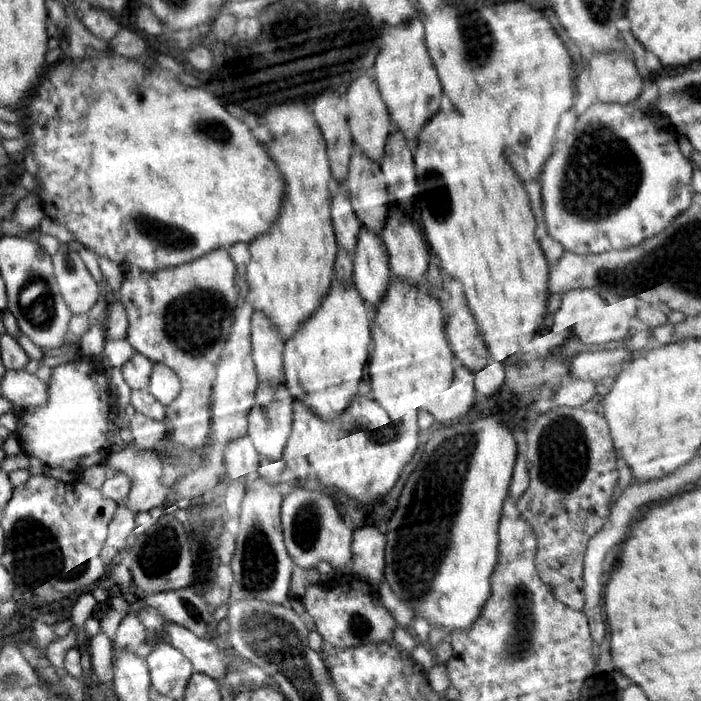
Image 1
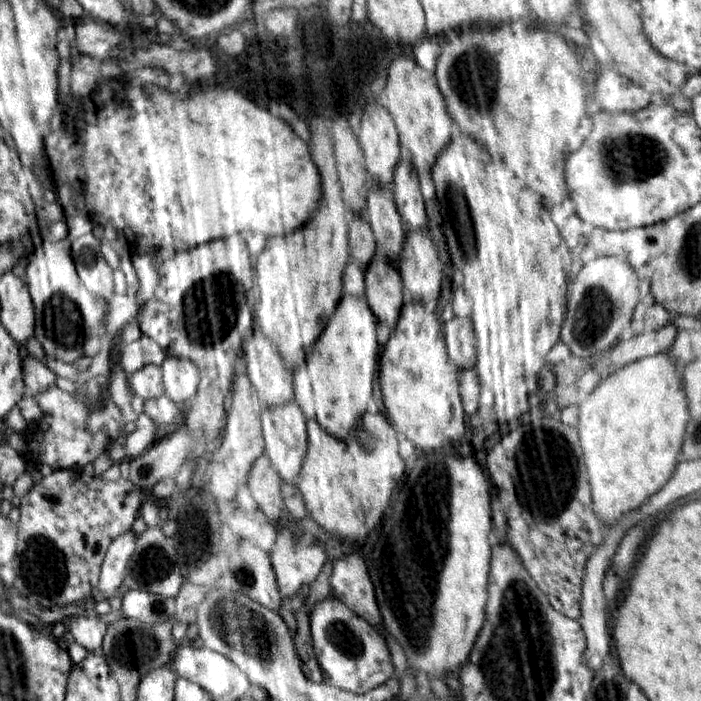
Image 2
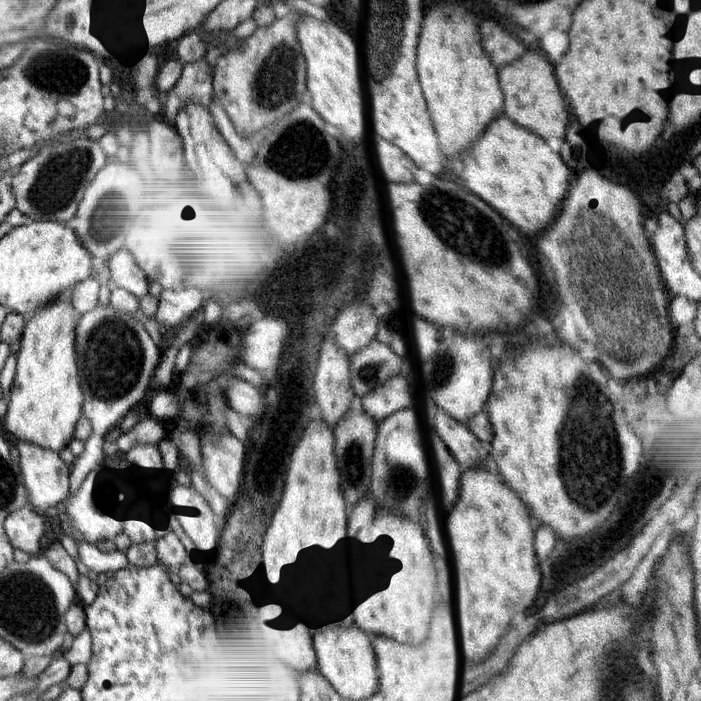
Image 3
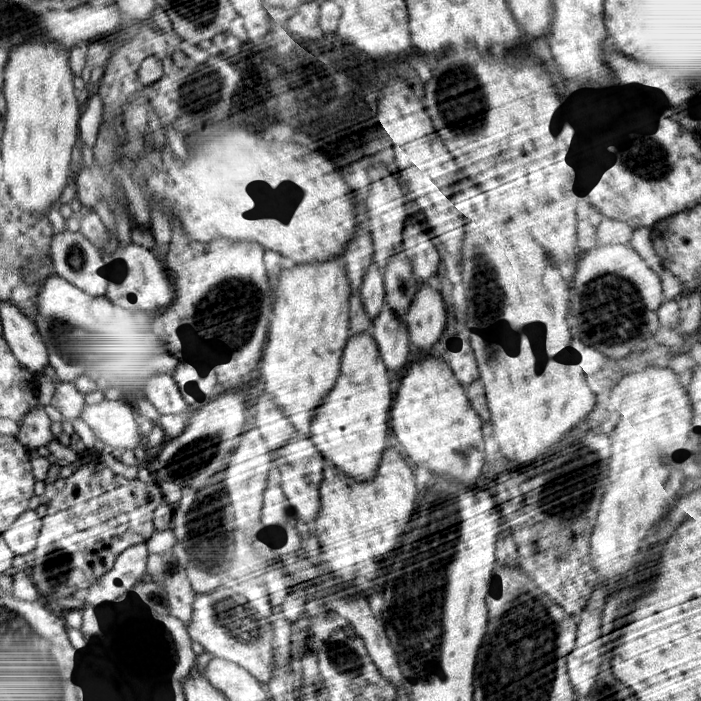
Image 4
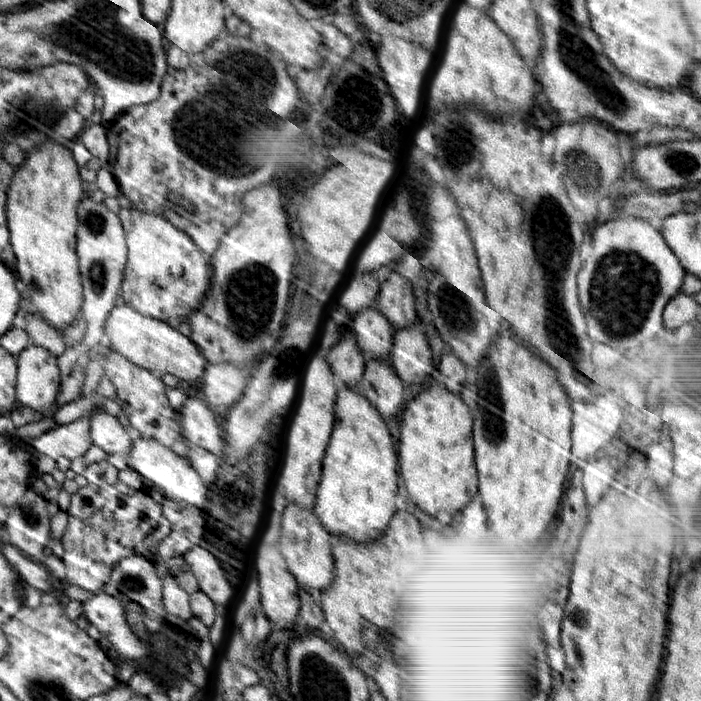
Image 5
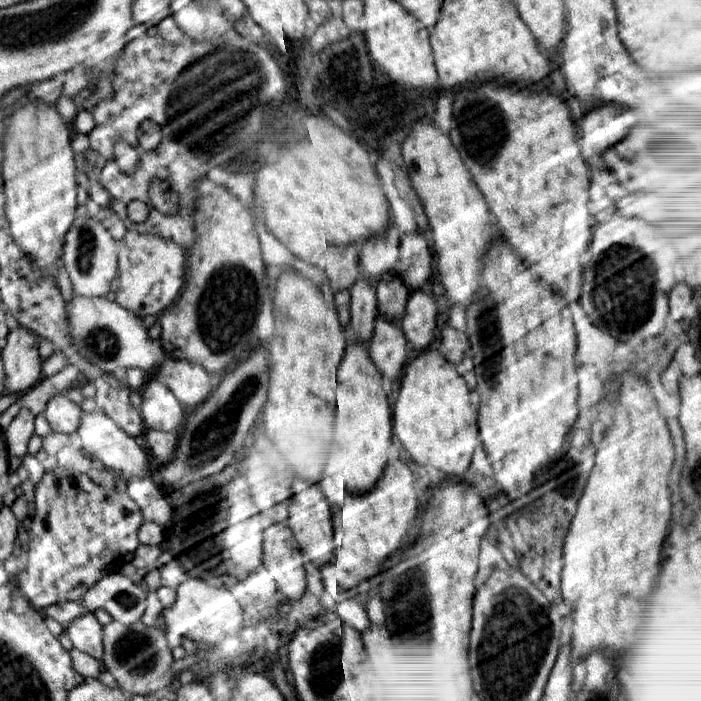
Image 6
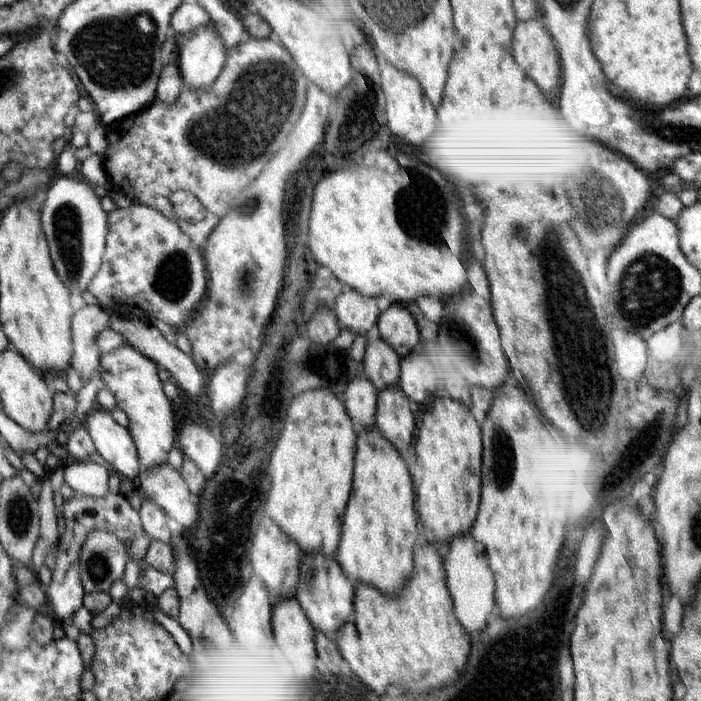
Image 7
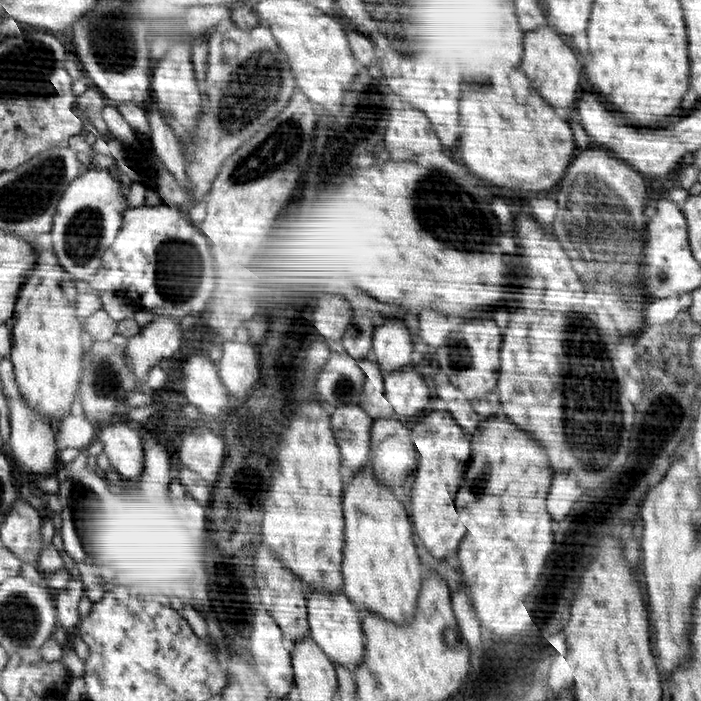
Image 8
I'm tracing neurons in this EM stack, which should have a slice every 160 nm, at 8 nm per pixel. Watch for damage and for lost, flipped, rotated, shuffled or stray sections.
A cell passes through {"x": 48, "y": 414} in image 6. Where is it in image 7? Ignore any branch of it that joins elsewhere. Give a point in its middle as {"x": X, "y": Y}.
{"x": 114, "y": 445}

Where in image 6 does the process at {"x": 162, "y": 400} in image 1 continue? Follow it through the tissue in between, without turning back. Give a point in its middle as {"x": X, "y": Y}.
{"x": 190, "y": 383}

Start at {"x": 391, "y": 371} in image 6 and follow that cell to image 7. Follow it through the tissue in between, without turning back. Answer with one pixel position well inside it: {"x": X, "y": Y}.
{"x": 394, "y": 415}

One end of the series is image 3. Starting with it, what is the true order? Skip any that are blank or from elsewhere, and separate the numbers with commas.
3, 8, 7, 5, 6, 4, 2, 1

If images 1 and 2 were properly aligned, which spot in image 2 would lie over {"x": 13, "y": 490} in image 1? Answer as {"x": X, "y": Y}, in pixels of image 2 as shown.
{"x": 18, "y": 493}

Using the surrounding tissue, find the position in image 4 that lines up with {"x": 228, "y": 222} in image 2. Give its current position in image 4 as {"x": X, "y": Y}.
{"x": 238, "y": 239}

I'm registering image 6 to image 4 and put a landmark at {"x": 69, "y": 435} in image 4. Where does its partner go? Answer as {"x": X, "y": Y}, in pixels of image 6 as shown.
{"x": 41, "y": 432}

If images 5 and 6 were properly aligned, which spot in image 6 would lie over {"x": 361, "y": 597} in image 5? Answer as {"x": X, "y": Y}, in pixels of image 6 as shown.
{"x": 366, "y": 573}

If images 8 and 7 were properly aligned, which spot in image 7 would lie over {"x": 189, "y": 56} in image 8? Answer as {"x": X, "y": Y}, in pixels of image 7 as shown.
{"x": 209, "y": 64}

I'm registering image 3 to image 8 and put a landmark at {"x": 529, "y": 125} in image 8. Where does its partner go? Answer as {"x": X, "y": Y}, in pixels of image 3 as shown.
{"x": 515, "y": 139}

